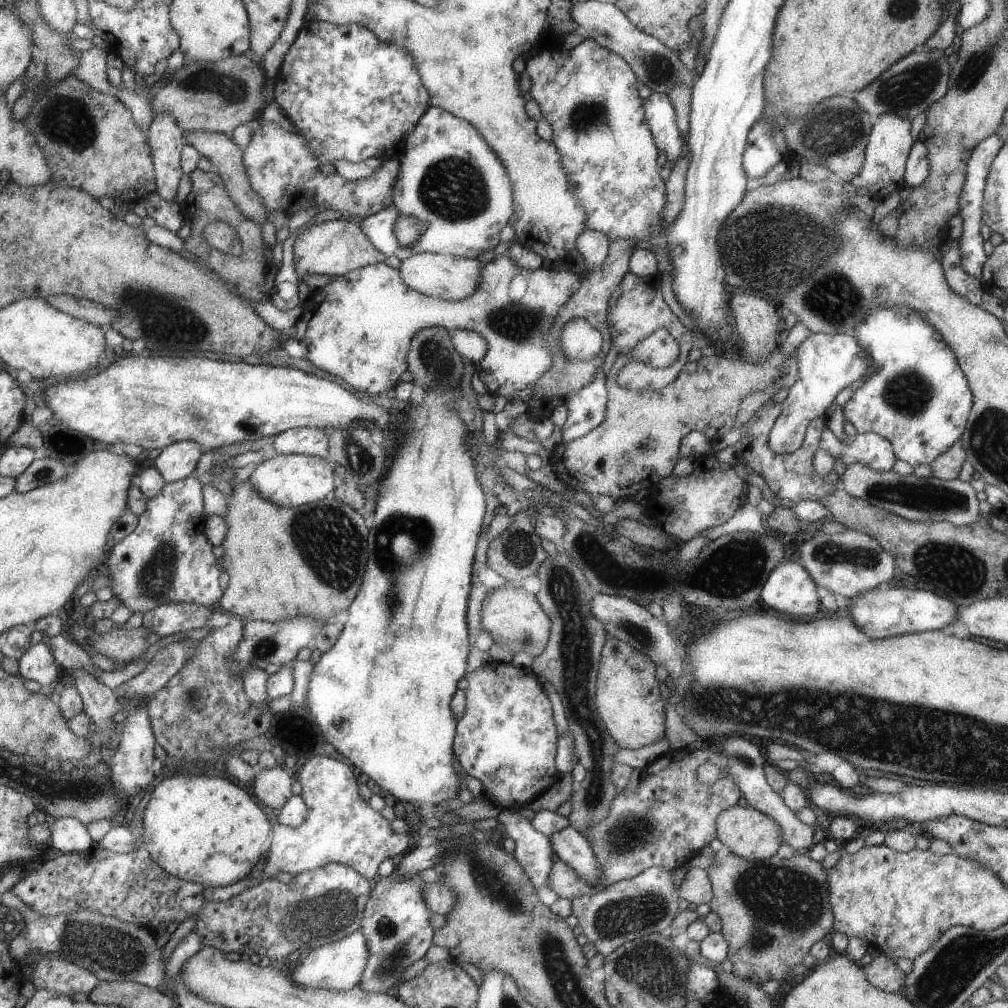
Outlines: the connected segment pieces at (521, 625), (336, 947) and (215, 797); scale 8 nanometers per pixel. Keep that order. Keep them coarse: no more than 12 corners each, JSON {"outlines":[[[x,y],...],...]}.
{"outlines":[[[520,586],[482,596],[480,626],[497,644],[544,652],[551,619]],[[357,930],[303,953],[301,987],[349,991],[360,984],[367,937]],[[174,772],[144,846],[206,886],[247,878],[274,825],[219,773]]]}

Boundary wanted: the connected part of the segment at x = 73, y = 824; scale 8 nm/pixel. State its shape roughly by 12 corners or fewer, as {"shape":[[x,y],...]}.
{"shape":[[75,817],[52,821],[49,845],[62,853],[94,844]]}

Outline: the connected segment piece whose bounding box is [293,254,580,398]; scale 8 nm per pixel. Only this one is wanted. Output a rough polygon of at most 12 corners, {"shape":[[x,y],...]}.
{"shape":[[383,261],[312,292],[293,338],[368,397],[392,393],[423,327],[472,330],[488,392],[551,366],[571,271],[481,266],[467,298]]}

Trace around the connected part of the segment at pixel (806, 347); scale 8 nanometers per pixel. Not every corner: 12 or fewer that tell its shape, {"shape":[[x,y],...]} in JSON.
{"shape":[[851,332],[811,333],[796,346],[797,380],[768,434],[797,450],[812,418],[867,370]]}

